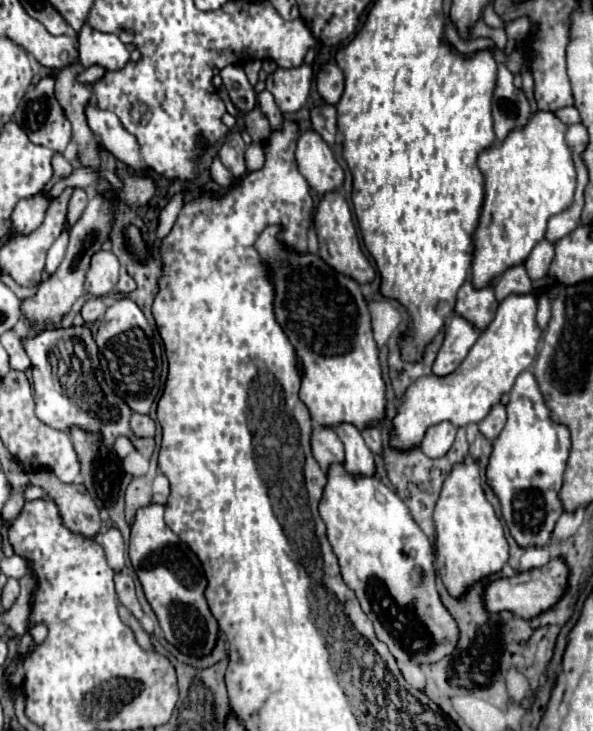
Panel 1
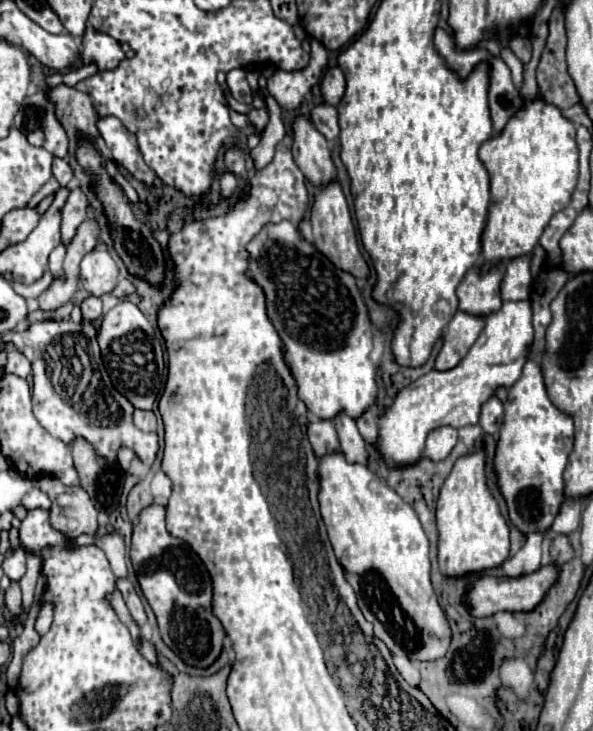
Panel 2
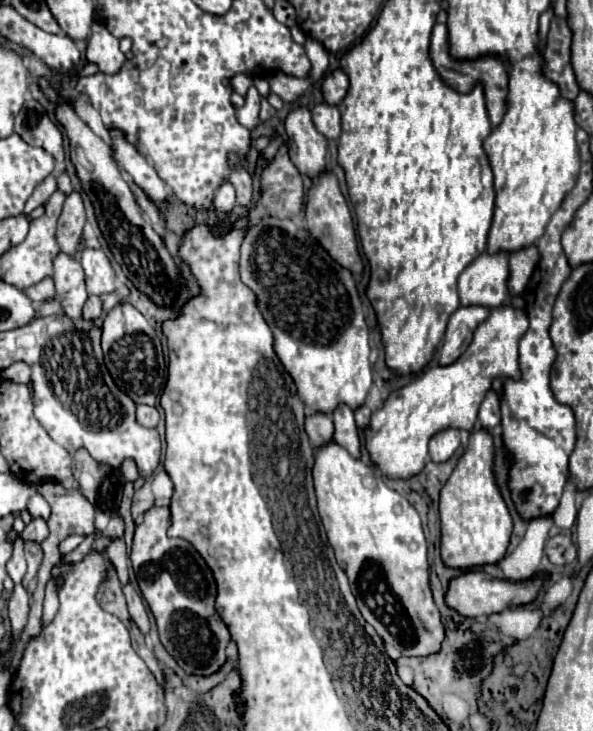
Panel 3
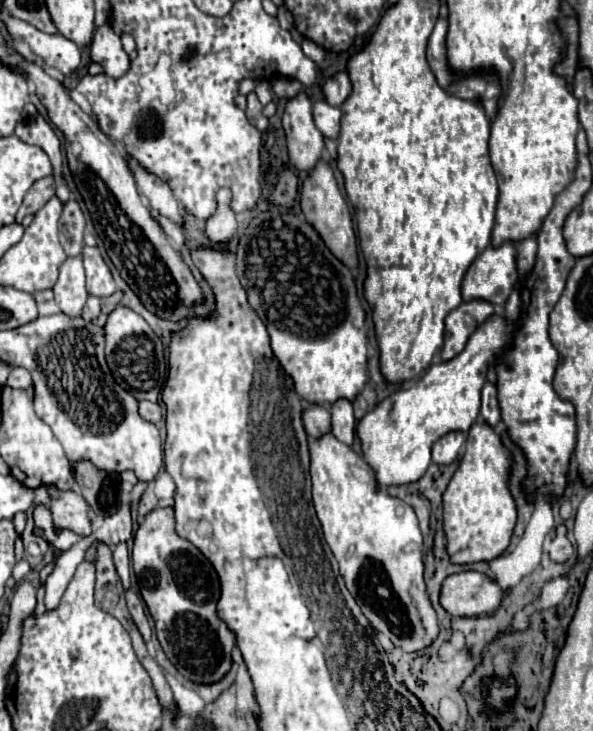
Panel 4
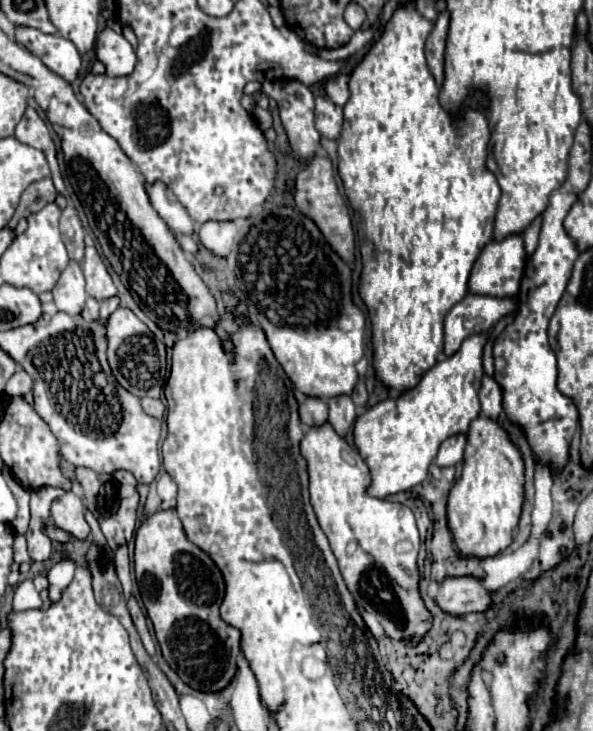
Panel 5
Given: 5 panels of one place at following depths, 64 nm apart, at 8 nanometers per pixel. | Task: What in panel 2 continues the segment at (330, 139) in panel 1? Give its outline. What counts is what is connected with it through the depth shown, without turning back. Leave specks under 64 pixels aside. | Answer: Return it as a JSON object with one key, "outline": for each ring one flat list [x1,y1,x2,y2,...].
{"outline":[[320,104,312,110,312,124,314,128,326,138,334,140,338,138,338,110,330,104]]}

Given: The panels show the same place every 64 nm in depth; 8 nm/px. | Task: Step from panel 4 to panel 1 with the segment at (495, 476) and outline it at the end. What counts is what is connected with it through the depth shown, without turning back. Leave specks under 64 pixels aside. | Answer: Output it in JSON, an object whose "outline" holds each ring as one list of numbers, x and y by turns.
{"outline":[[466,460,462,464,456,464,450,476,444,480,436,510,434,510,434,524,436,524,436,562,438,562,438,574,454,598,462,598,470,586,476,582,488,578,490,574,498,574,502,566,508,562,508,542,504,538,504,526,494,516,492,504,484,498,482,486,480,486,480,472,478,464,474,460]]}

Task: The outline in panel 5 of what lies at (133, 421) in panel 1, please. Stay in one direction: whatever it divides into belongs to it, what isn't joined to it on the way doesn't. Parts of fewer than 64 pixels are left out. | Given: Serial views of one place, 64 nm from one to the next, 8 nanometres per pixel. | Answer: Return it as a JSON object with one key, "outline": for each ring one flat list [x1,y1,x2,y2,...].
{"outline":[[142,398,142,408,148,416,152,418,162,418,164,416,164,404,160,400,154,400,154,398]]}

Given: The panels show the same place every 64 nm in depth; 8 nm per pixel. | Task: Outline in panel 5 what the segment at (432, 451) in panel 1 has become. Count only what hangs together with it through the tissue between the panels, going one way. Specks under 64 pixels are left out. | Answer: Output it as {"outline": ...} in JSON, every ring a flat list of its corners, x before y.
{"outline":[[454,434,446,438,440,444,440,450,436,454,436,464,438,466,458,466,464,460,464,446,466,446,466,436,464,434]]}

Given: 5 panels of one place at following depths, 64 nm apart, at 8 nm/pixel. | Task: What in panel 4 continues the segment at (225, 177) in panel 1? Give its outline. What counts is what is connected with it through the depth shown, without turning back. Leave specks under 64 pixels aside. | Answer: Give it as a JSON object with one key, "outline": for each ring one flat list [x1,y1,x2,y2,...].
{"outline":[[220,188,216,194,216,200,218,200,216,214,206,220,206,236,214,246,228,244,236,232,236,218,230,208,232,192,228,188]]}

